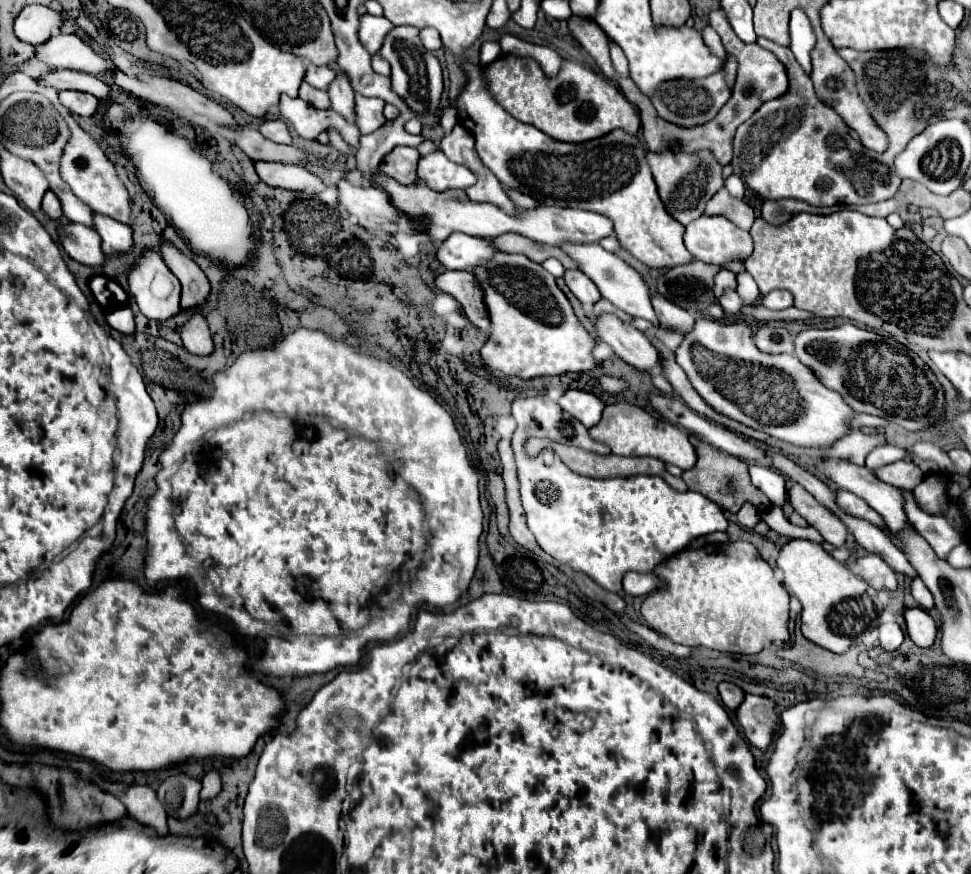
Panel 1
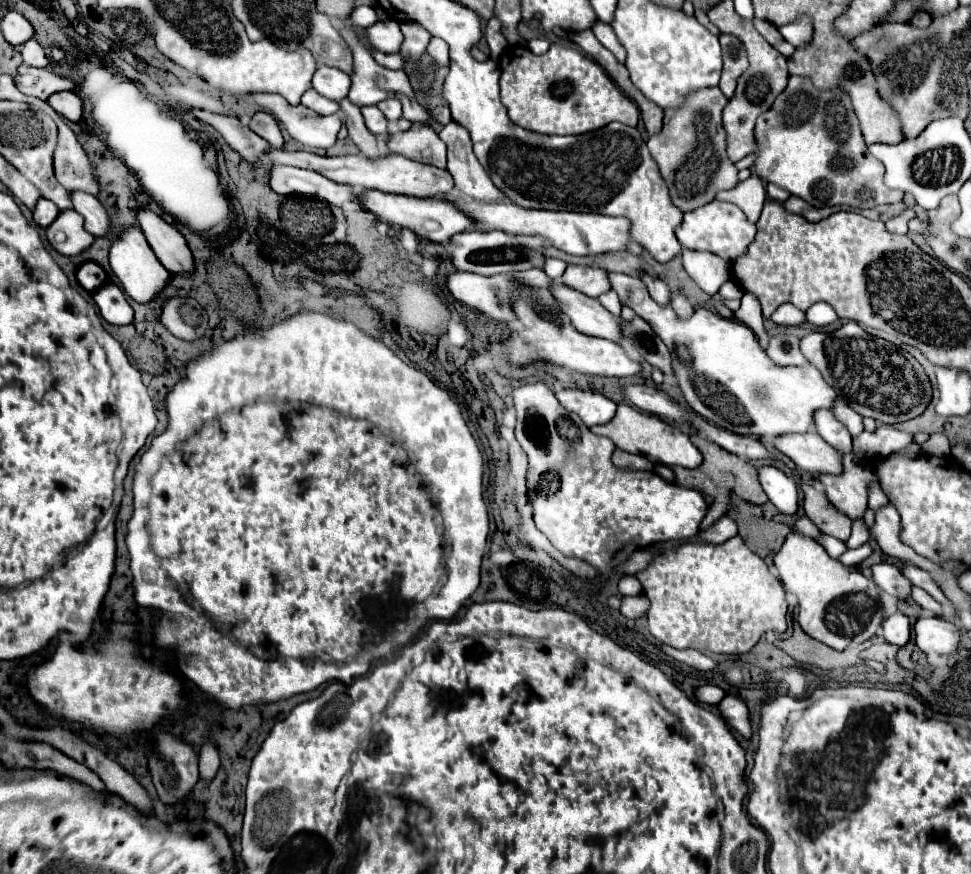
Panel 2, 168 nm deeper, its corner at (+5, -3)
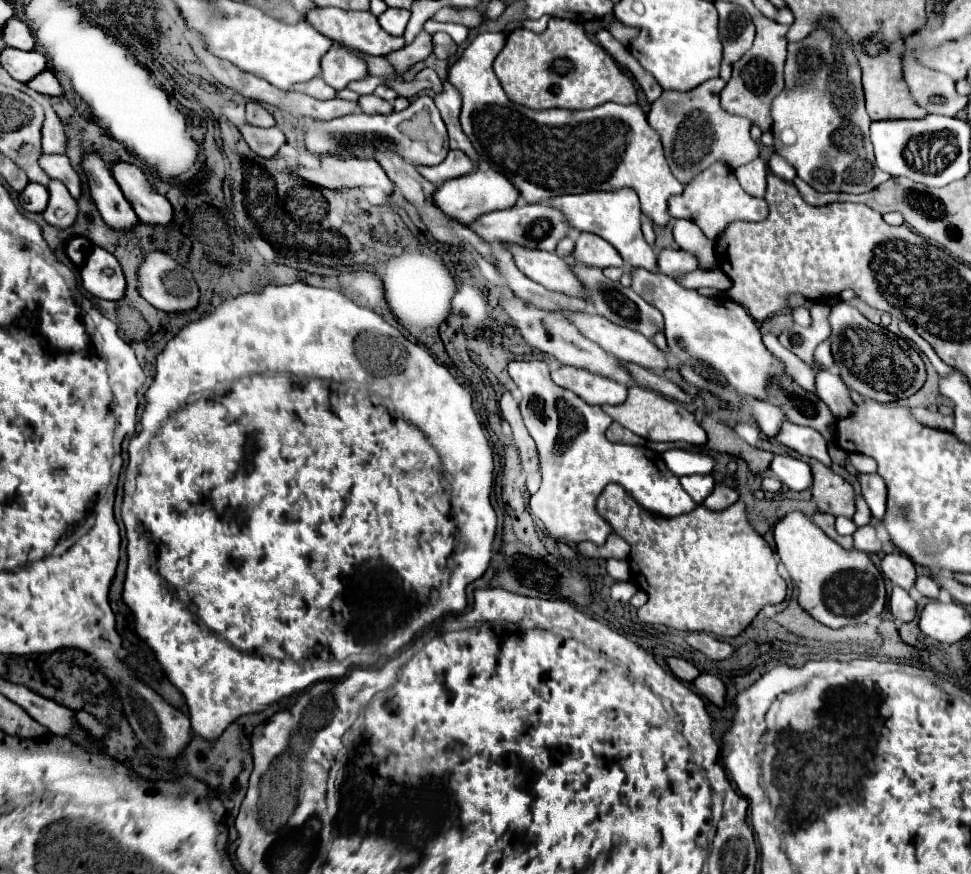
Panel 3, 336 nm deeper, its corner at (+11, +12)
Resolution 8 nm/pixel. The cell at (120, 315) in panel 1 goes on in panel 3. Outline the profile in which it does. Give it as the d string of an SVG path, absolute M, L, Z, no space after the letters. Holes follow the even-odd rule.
M94 247L90 251L80 267L80 277L84 289L90 291L94 297L108 301L120 301L124 297L126 279L122 267L106 249Z

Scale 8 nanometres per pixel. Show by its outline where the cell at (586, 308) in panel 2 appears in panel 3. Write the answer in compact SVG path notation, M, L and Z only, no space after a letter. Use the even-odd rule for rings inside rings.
M506 245L514 257L516 267L532 281L544 285L550 291L560 291L572 297L584 297L584 289L570 265L556 253L540 249L520 249L520 245Z

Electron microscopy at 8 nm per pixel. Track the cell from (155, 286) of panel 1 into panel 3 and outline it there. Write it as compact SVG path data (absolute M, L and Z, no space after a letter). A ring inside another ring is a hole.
M84 153L82 171L88 177L88 189L100 215L112 229L130 229L138 223L134 209L130 209L126 197L120 193L108 163L100 153Z

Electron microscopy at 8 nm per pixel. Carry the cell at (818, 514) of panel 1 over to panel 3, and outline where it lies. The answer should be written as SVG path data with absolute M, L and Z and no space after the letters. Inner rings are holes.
M814 463L812 471L814 471L812 497L818 509L834 517L838 515L852 517L856 513L856 493L852 483L822 463Z

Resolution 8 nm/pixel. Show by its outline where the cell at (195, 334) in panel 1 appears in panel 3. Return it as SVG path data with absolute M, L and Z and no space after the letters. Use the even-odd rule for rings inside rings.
M150 251L144 255L140 267L138 267L138 283L140 283L140 295L154 305L160 311L174 313L174 311L190 311L198 305L198 285L192 277L192 271L184 269L178 261L174 261L164 251Z

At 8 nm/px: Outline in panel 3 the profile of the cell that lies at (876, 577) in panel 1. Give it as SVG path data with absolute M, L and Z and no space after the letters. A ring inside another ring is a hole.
M888 553L880 563L880 571L894 585L900 585L904 589L912 589L916 583L916 567L902 553Z

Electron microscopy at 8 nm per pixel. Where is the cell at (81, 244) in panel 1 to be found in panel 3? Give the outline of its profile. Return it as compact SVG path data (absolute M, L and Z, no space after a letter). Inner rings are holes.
M50 181L48 193L50 193L48 207L42 213L46 223L60 227L60 229L70 227L76 221L76 215L78 215L76 199L68 193L68 189L64 187L62 181Z

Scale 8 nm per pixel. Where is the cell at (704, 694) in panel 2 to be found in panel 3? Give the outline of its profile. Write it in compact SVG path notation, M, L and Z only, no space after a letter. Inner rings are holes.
M668 657L668 659L666 659L666 665L668 665L670 671L672 671L678 679L682 679L682 681L694 681L696 675L698 675L698 669L696 669L692 663L688 663L688 661L684 661L684 659L678 659L678 657Z

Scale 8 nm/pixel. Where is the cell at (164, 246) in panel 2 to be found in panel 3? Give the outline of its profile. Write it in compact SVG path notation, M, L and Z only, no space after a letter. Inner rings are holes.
M116 161L110 171L140 221L152 225L168 225L172 221L170 201L152 189L140 167L126 161Z

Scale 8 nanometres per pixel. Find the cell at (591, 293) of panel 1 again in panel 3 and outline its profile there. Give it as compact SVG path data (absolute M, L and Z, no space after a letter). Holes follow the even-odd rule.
M582 233L580 239L576 241L576 249L572 255L582 263L600 269L624 267L624 259L616 251L616 247L594 233Z

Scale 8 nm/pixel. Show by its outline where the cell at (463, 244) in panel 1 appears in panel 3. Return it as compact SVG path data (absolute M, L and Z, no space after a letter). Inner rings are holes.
M522 203L512 209L492 211L492 213L482 215L480 219L476 219L470 227L490 245L518 243L528 249L544 249L544 251L556 251L558 241L572 233L572 225L568 225L568 221L564 221L564 215L560 215L560 209L552 209L550 205L544 205L544 203L542 205L540 203L538 205Z

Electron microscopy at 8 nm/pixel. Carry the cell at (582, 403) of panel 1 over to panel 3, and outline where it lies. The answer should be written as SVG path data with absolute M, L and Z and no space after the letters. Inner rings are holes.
M568 365L552 371L552 381L564 389L574 391L590 405L618 405L624 403L628 395L628 387L614 379Z

